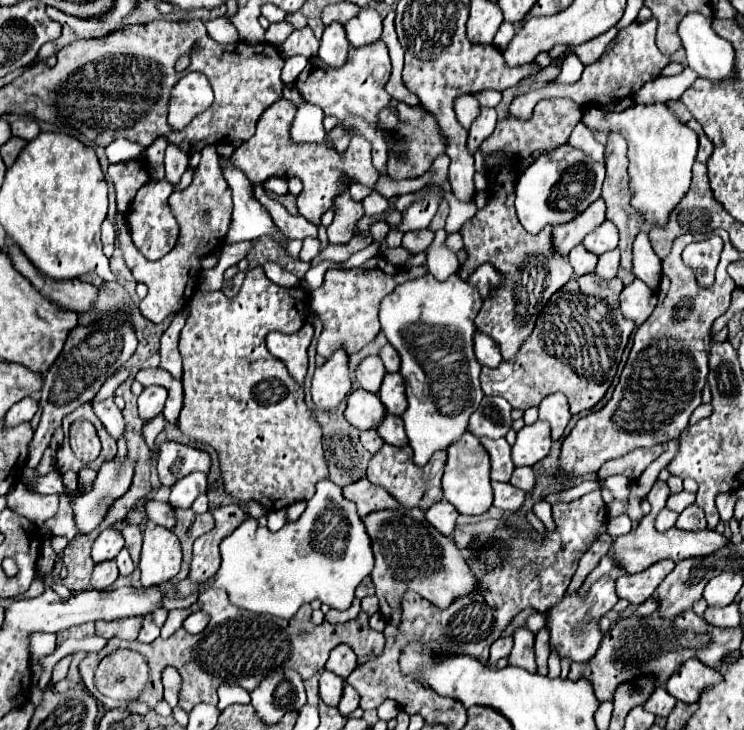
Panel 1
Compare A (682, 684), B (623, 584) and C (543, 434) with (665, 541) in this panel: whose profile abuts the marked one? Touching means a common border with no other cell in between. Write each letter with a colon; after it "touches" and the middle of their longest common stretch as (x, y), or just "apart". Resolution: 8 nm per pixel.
A: apart
B: touches (649, 565)
C: apart

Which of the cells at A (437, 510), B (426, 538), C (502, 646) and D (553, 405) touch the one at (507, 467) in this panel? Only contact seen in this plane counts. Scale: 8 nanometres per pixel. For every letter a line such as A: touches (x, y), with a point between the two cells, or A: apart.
A: apart
B: apart
C: apart
D: apart

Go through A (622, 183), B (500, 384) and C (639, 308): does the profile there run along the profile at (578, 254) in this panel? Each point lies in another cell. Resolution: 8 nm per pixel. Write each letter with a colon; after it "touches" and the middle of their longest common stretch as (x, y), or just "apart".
A: apart
B: touches (584, 274)
C: apart

